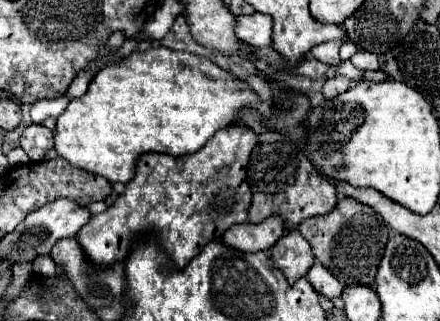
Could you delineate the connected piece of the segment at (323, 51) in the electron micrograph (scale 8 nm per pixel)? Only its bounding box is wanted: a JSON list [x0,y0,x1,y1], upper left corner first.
[310,39,342,65]

